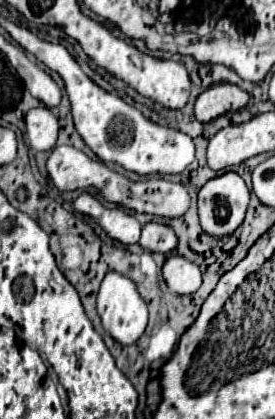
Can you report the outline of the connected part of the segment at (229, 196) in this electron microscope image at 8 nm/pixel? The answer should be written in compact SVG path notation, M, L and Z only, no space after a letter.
M226 172L208 180L198 192L200 226L214 238L234 234L244 222L250 192L236 172Z

